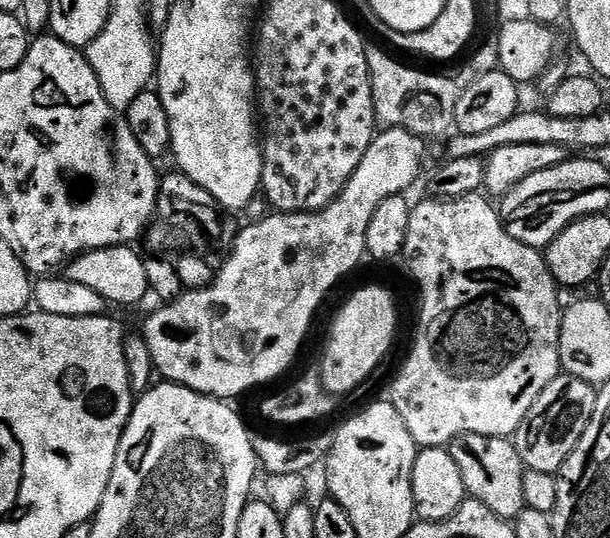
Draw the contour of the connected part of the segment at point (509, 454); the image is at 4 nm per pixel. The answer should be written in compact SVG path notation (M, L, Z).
M465 434L463 438L457 438L455 442L451 442L448 449L452 460L456 460L456 464L460 468L460 476L464 476L466 493L473 501L484 504L496 516L507 520L519 518L523 510L527 509L524 490L527 468L522 463L517 445L510 438Z

